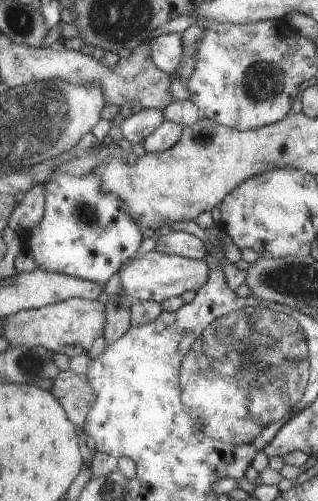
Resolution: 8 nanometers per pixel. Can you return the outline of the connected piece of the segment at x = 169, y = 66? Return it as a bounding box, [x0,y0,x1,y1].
[148,34,181,74]

